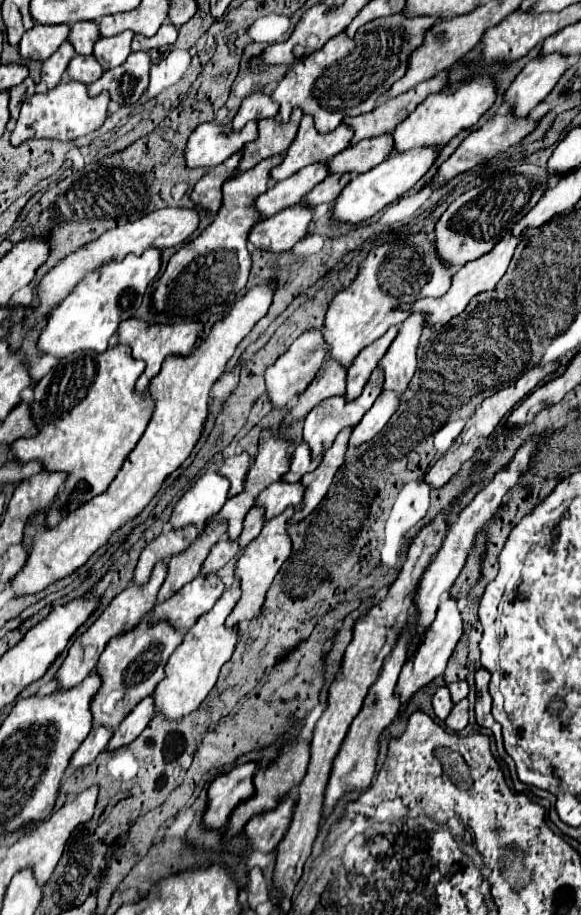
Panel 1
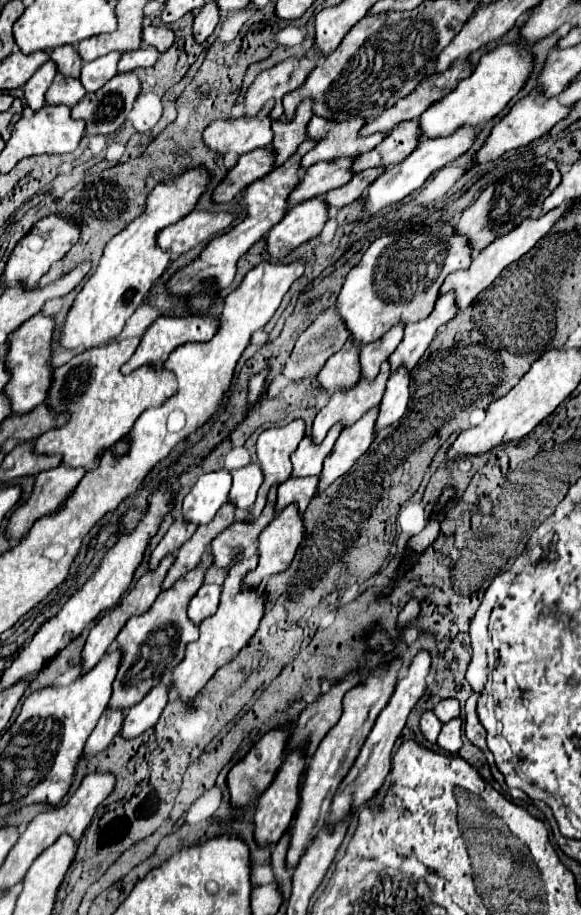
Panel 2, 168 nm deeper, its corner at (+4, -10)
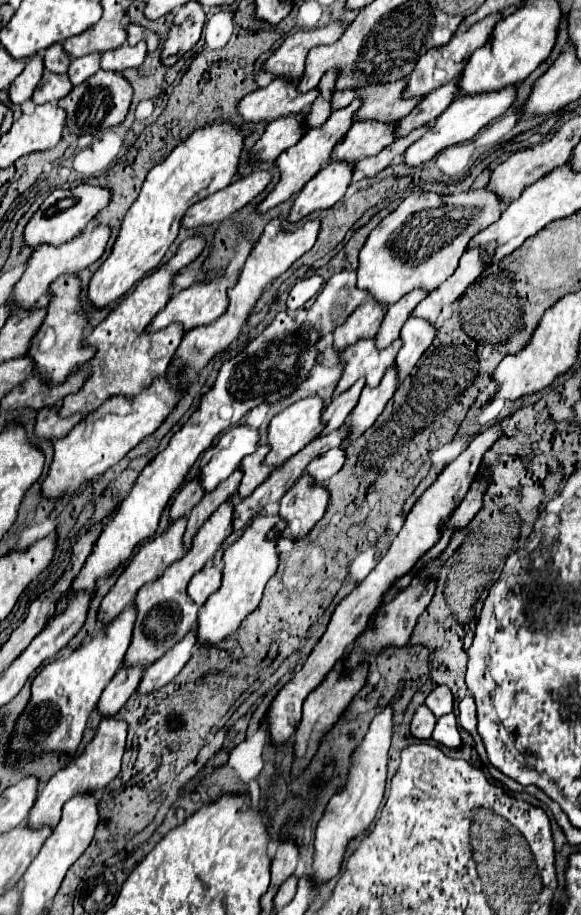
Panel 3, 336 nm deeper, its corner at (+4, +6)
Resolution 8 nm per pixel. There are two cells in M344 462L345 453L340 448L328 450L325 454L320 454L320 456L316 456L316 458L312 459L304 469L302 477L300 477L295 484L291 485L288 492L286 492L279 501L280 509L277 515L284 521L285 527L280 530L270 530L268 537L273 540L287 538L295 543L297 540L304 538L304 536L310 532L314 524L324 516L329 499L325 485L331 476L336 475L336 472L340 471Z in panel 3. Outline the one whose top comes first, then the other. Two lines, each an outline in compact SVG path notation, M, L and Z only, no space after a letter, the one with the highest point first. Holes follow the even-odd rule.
M334 448L312 459L304 469L303 474L312 478L314 485L326 485L331 476L336 475L336 472L340 471L344 462L344 451L340 448Z
M303 474L280 499L277 513L285 523L283 529L272 529L268 537L273 540L287 538L297 542L322 519L329 499L325 485L314 485L312 478Z

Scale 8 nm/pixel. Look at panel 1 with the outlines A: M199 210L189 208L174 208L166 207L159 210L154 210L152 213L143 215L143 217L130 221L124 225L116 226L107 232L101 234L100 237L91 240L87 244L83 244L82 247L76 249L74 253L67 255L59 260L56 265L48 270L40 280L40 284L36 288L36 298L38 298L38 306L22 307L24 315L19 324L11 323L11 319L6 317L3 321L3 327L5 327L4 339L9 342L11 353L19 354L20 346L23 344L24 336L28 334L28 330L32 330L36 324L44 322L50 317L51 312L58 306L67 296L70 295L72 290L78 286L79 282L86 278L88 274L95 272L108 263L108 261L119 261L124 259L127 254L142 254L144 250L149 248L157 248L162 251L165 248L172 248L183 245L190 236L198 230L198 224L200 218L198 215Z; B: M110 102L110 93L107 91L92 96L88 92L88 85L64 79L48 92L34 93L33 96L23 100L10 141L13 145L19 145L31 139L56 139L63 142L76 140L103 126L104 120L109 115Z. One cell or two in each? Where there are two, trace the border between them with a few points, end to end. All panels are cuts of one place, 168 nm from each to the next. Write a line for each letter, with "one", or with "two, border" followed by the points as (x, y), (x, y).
A: one
B: one

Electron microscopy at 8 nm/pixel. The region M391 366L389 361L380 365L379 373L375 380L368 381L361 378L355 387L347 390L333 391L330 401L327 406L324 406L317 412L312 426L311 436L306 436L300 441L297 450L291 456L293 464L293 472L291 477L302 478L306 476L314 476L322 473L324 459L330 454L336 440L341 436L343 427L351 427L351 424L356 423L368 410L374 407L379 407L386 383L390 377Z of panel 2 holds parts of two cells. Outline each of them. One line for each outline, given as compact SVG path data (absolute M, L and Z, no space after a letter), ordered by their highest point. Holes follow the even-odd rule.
M387 361L380 365L375 380L361 378L355 387L333 391L327 406L317 412L313 421L313 442L322 442L335 426L351 427L368 410L379 407L390 373L391 366Z
M340 425L331 428L324 440L319 443L313 442L312 435L304 437L291 456L293 464L291 477L302 478L321 474L324 459L330 454L342 430L343 426Z

